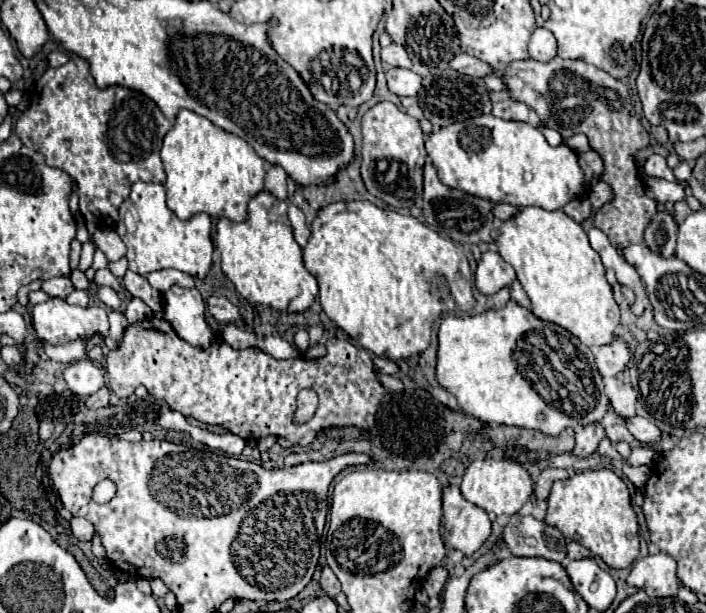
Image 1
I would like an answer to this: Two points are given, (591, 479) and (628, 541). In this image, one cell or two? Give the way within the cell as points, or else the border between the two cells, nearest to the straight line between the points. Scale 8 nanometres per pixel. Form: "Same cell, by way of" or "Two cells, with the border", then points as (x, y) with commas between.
Same cell, by way of (606, 482), (621, 543)

